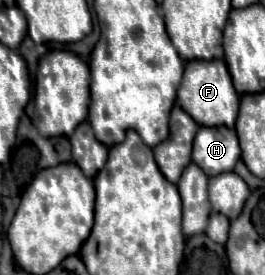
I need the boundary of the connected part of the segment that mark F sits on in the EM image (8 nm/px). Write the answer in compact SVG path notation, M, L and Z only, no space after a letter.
M221 59L187 61L185 73L183 73L183 79L177 91L177 101L199 125L235 127L235 115L239 111L239 95L231 83L231 75L227 71L225 61Z

